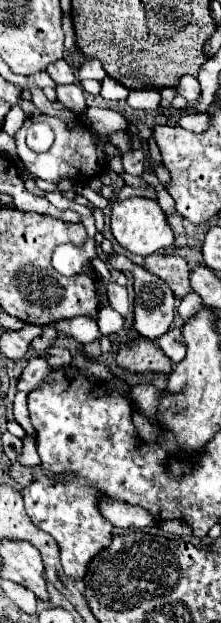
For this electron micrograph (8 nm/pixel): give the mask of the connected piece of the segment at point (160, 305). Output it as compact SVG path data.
M110 254L106 256L110 266L116 268L116 270L122 270L122 272L132 272L134 274L134 290L136 290L136 304L134 304L134 328L150 338L150 340L156 340L160 338L164 332L170 330L172 326L172 320L174 320L174 302L176 302L176 296L174 292L168 288L168 284L164 280L160 280L156 274L152 272L144 272L142 266L136 266L134 262L130 262L126 256L122 254Z

